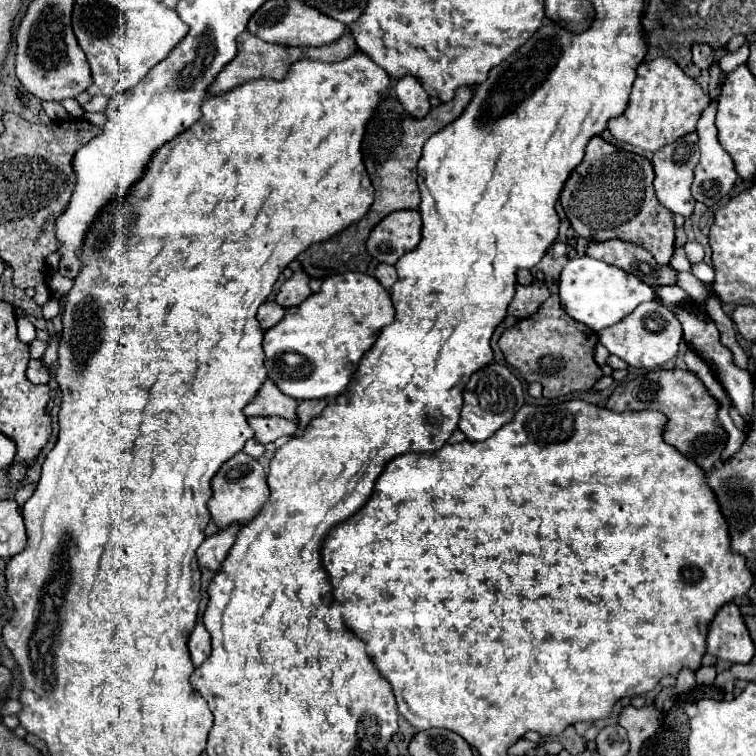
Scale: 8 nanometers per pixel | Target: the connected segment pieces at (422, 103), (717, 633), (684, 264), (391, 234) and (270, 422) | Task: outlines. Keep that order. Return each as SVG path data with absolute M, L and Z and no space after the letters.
M401 78L395 84L395 96L403 104L403 108L413 116L413 118L423 118L431 106L429 106L429 96L419 84L417 78Z
M737 604L723 606L713 618L707 636L707 654L733 664L753 658L755 646Z
M675 248L675 256L671 258L671 266L673 266L677 272L681 272L681 270L689 272L689 270L691 270L691 264L687 262L683 248Z
M399 210L383 218L367 240L367 252L385 264L395 264L421 240L421 216L417 210Z
M267 416L267 418L251 418L249 426L255 432L255 438L261 444L273 442L279 436L293 436L297 432L297 422L281 418L281 416Z

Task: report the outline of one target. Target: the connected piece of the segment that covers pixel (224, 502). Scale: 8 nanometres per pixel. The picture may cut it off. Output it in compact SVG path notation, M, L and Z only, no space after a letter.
M243 452L235 454L231 460L227 460L221 466L221 470L211 480L211 490L213 490L213 496L209 498L207 508L211 512L211 520L219 526L219 530L223 530L231 524L249 522L251 518L255 518L255 514L261 510L263 502L267 502L267 498L269 498L269 488L265 482L263 466L255 458L251 458Z

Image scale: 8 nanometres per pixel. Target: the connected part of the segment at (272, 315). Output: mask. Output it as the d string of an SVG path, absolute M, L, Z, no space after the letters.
M265 302L265 304L261 304L261 308L257 312L257 320L263 330L269 330L271 326L275 326L283 316L285 316L285 310L277 302Z

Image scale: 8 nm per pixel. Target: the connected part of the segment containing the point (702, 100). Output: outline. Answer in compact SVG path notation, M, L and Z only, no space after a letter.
M657 58L643 62L637 68L637 78L631 90L627 110L609 122L609 132L631 146L647 152L657 152L659 148L675 142L677 138L695 130L701 112L707 108L711 98L701 90L701 86L689 78L671 58Z

